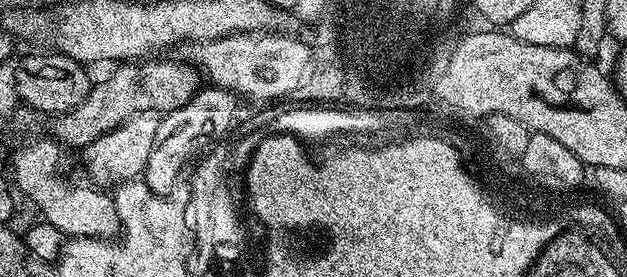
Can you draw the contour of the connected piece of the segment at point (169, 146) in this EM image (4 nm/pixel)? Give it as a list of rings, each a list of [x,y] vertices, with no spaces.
[[[198,89],[193,98],[187,100],[187,104],[183,104],[177,110],[172,110],[171,113],[161,118],[161,130],[164,133],[158,137],[157,143],[151,148],[151,156],[147,160],[147,168],[143,175],[143,181],[157,194],[172,195],[174,193],[172,190],[176,188],[177,181],[180,180],[181,173],[185,170],[185,165],[192,158],[193,162],[200,155],[205,142],[213,146],[221,130],[232,131],[234,129],[233,121],[237,118],[238,95],[231,90],[205,89]]]

